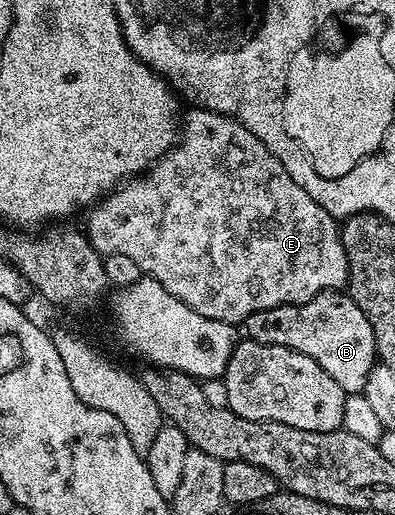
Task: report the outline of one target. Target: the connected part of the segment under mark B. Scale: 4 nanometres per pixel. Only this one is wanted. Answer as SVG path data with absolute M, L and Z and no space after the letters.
M325 290L312 300L252 312L244 323L245 337L256 344L283 346L316 360L347 395L361 394L368 384L368 372L376 365L378 345L374 343L368 316L342 290Z

